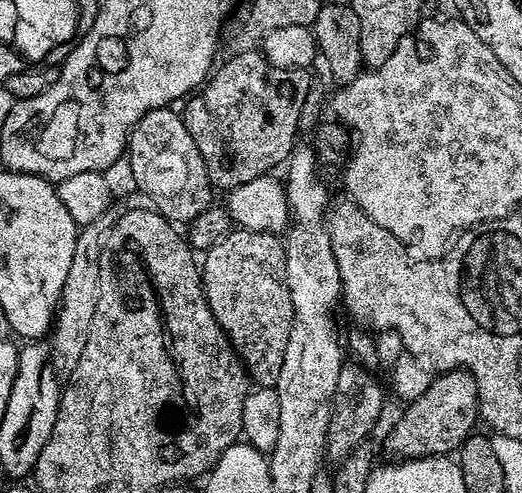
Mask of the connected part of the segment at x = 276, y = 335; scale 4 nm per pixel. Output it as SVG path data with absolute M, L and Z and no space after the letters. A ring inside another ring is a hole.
M232 229L202 255L201 271L207 306L226 332L250 381L256 387L275 387L297 309L286 282L284 243L274 234Z

